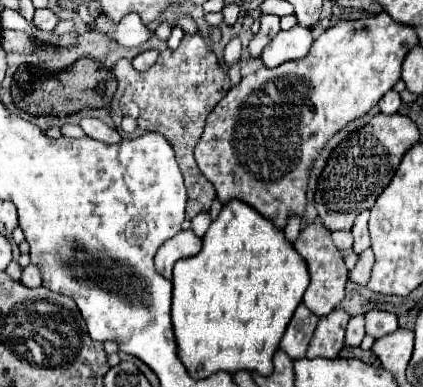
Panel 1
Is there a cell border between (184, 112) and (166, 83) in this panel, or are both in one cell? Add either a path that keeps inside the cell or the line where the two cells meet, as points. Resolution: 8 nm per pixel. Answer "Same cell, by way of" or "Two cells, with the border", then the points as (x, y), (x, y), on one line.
Same cell, by way of (173, 98)

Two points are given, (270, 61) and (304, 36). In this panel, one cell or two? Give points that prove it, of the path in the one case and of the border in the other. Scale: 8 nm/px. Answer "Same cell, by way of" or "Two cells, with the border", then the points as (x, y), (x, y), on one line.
Same cell, by way of (284, 42)

